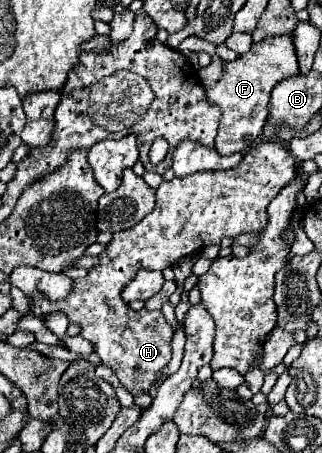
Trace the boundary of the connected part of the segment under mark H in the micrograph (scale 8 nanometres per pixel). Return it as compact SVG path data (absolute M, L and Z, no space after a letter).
M258 143L254 145L246 155L244 161L228 171L206 171L206 173L194 173L188 177L174 177L172 181L162 181L162 185L156 189L156 207L152 213L148 213L136 227L118 231L104 253L98 255L98 265L88 269L88 275L84 279L74 281L74 289L66 299L62 301L50 301L40 291L34 291L30 313L46 319L50 313L60 311L68 317L70 323L80 325L80 335L88 339L94 345L96 355L100 357L102 365L110 367L114 375L118 377L120 385L132 393L134 397L148 393L150 387L156 381L156 375L170 363L172 359L172 327L166 323L162 311L132 311L124 299L122 289L134 279L134 275L140 269L166 269L176 265L182 257L190 253L198 253L200 249L208 245L220 245L222 237L236 237L240 233L254 233L262 231L268 223L266 207L268 203L294 179L296 175L296 159L290 155L288 145L284 143Z

